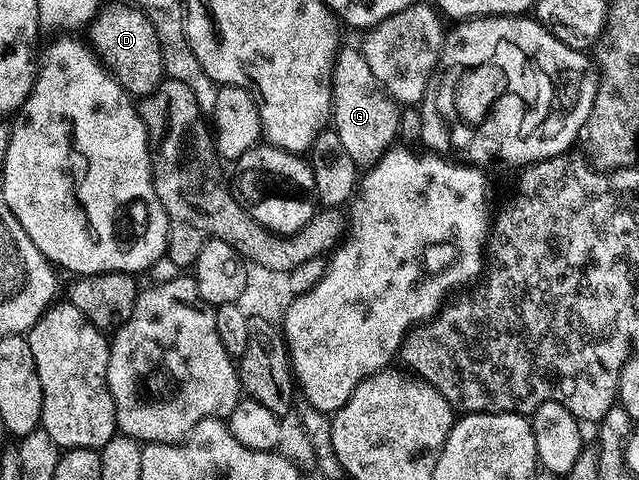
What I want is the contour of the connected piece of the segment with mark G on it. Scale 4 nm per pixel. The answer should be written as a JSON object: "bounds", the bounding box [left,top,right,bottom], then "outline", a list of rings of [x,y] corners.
{"bounds":[332,45,400,167],"outline":[[[343,45],[339,49],[332,68],[332,96],[332,129],[340,136],[344,148],[358,167],[373,166],[384,151],[395,145],[399,137],[400,106],[378,83],[376,76],[372,76],[372,68],[368,68],[368,60],[364,60],[357,45]]]}

